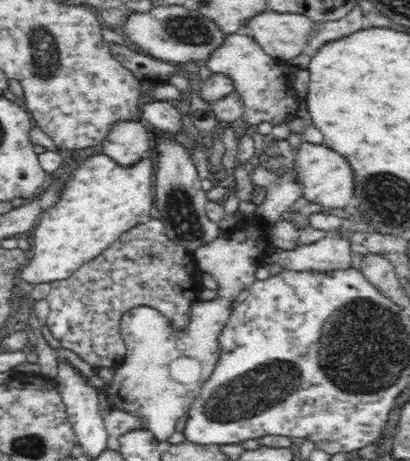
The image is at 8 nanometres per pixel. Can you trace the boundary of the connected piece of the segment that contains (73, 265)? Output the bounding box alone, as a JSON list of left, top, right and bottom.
[19,153,157,285]

